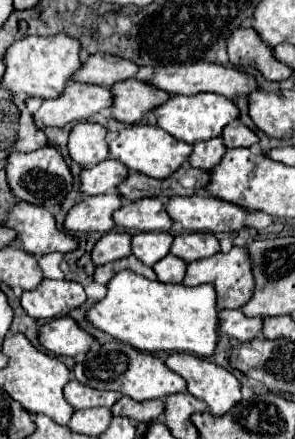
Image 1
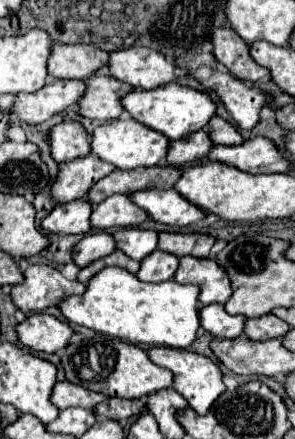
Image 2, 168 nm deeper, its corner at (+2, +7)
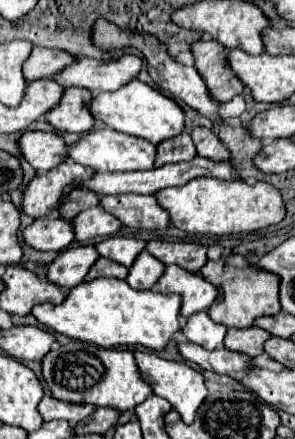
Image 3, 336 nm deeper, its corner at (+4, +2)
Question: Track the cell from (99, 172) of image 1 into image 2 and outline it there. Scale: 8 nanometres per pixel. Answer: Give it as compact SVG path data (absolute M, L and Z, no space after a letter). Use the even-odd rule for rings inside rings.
M93 154L71 160L67 164L61 164L61 170L53 182L51 194L61 204L77 198L85 198L87 192L91 190L91 184L95 184L95 180L101 180L103 176L109 176L111 170L113 170L113 164L107 164L105 160L95 158Z

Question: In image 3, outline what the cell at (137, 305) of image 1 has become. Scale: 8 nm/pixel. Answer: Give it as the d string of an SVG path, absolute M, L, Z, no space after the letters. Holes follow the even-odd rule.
M93 279L69 289L63 303L35 305L31 315L51 331L67 335L71 339L93 343L99 347L143 345L149 349L163 349L175 331L179 331L179 295L161 295L157 291L129 289L121 279Z

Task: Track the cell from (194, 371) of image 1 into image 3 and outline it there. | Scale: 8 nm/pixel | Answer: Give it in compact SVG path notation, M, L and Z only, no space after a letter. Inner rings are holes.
M135 351L135 363L137 363L137 369L143 377L143 381L147 381L153 389L153 395L157 397L163 397L167 399L173 409L181 415L183 423L193 423L195 419L195 413L199 409L199 405L205 401L207 397L207 389L205 389L205 383L203 383L203 375L195 369L191 369L187 363L177 363L177 361L165 361L153 353L141 353L141 351Z

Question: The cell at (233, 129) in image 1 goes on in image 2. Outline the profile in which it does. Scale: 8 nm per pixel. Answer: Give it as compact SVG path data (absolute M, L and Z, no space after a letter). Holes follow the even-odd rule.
M219 116L209 120L209 136L213 144L223 144L223 146L235 146L245 142L245 138L239 134L239 130L233 124L229 124Z

